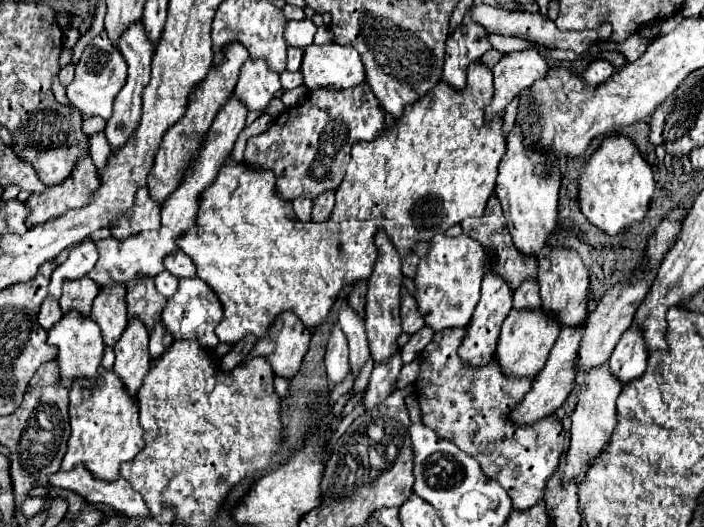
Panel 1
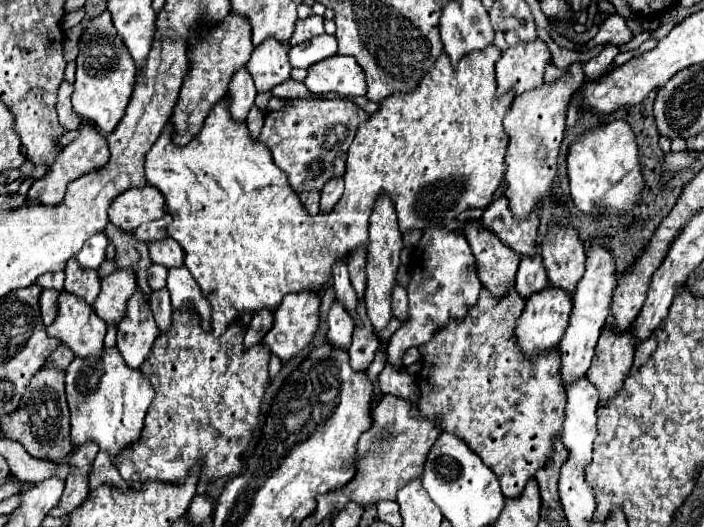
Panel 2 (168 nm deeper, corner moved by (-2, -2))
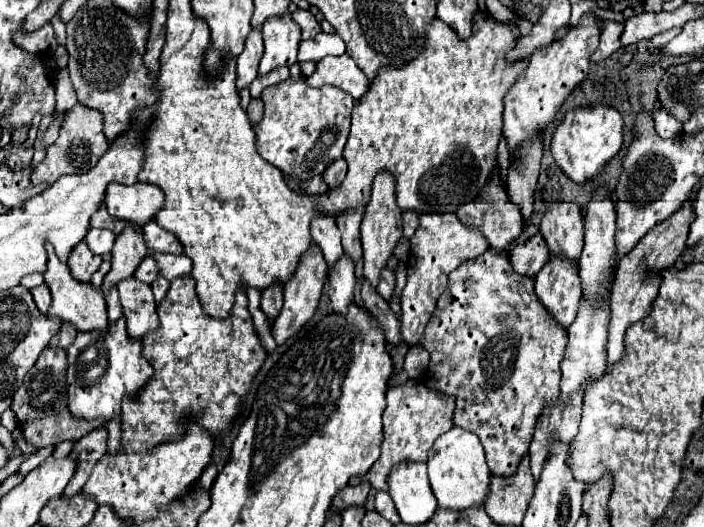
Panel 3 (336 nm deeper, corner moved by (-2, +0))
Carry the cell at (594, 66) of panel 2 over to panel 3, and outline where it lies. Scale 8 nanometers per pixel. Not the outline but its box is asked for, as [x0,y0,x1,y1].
[591,20,623,62]

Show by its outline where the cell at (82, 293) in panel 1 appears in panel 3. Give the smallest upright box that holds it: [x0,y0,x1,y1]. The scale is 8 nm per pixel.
[67,242,103,282]

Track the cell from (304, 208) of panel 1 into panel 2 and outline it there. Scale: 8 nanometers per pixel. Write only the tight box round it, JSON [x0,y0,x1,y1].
[299,190,319,214]

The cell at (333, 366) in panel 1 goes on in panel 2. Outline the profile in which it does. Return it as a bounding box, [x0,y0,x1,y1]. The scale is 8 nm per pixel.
[327,300,355,348]

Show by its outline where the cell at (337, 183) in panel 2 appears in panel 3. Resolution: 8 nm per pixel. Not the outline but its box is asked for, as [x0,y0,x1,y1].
[323,158,347,190]

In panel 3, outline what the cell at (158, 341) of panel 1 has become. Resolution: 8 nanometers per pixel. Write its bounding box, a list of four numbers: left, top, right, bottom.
[151,276,169,304]

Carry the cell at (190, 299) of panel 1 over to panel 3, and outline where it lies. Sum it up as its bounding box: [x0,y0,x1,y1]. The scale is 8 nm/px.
[153,252,191,282]

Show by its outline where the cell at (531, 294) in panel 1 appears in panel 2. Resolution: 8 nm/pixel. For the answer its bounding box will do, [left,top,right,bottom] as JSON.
[515,256,547,298]

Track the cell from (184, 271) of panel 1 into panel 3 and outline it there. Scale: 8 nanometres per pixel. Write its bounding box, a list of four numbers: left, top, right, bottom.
[143,222,183,254]

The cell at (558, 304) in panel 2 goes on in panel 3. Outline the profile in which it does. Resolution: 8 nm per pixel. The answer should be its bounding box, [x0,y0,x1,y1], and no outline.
[535,256,581,328]

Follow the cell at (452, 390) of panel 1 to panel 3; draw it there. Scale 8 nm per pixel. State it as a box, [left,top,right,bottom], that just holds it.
[421,250,567,478]

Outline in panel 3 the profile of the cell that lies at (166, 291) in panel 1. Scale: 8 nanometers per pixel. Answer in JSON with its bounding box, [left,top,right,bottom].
[135,256,159,284]

